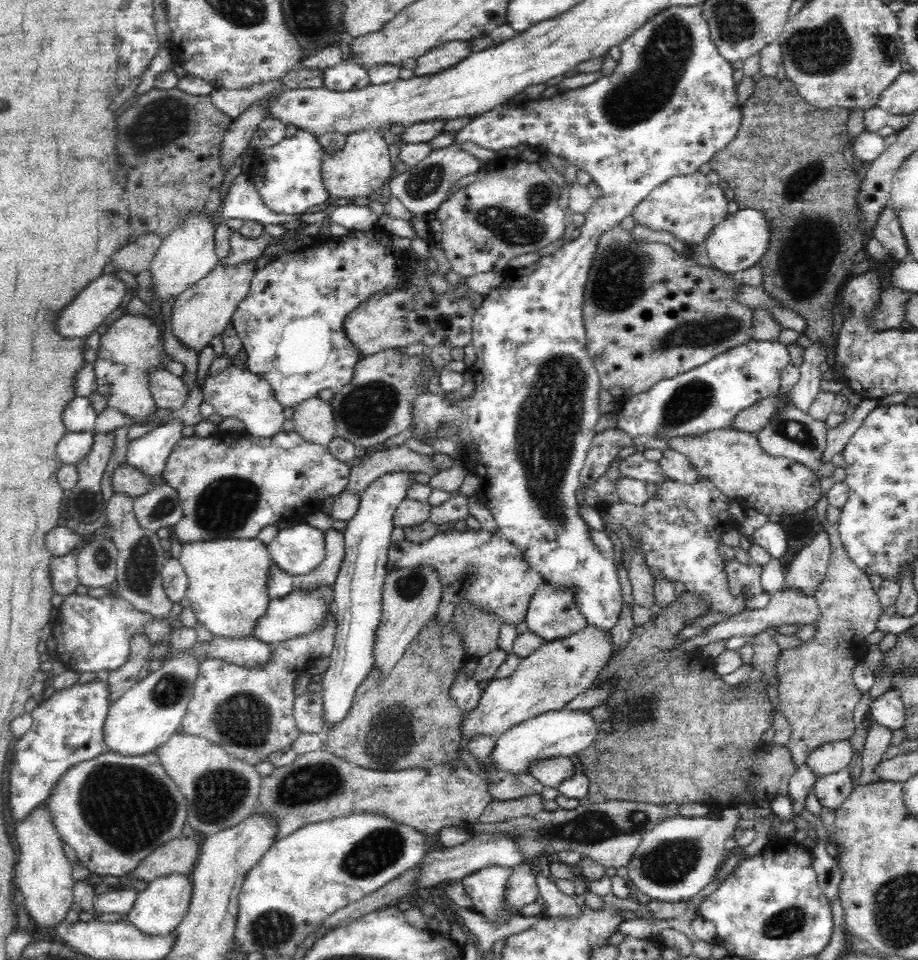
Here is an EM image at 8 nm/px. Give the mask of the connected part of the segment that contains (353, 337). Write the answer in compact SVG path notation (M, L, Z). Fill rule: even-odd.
M428 288L422 292L392 290L388 293L378 293L350 311L343 320L343 331L358 349L360 358L366 358L377 352L407 347L418 342L424 342L428 346L444 344L450 348L462 348L472 338L472 321L470 304L463 296L458 298L450 292L446 296L432 296Z

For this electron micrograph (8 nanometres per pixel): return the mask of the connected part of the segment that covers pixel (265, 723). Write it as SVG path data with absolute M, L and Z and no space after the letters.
M330 615L328 622L308 636L293 637L282 645L270 645L271 662L258 669L244 669L220 659L203 658L194 684L193 696L182 718L180 732L186 732L219 744L228 754L250 765L268 760L274 751L287 748L301 735L293 719L295 703L294 679L308 671L312 662L330 657L335 644L336 622Z

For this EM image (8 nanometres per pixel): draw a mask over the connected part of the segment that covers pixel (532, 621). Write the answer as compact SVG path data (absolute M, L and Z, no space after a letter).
M542 583L533 594L525 619L528 631L548 643L585 630L587 619L573 602L573 594L560 586Z

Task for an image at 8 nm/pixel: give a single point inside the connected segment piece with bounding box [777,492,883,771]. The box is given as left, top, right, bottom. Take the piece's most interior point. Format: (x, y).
(817, 695)

